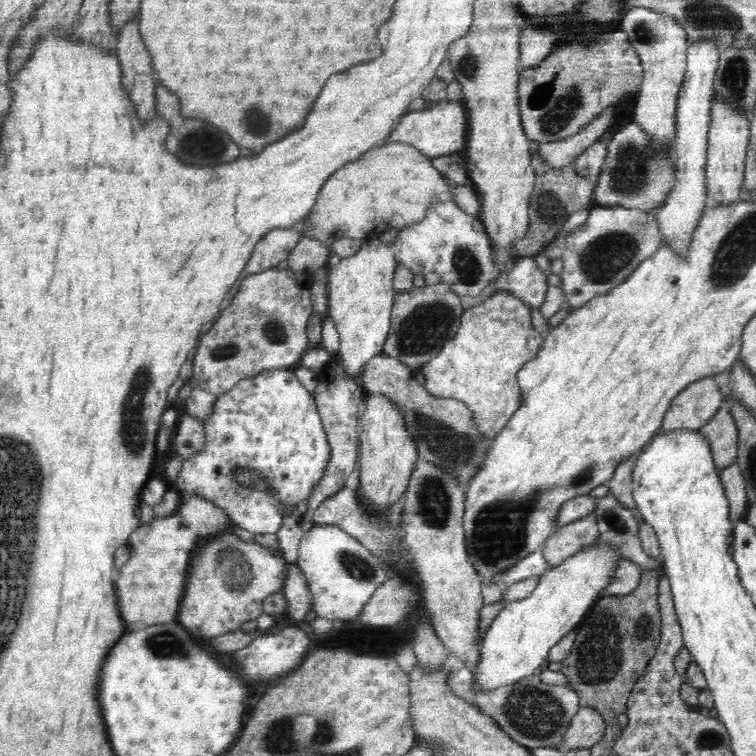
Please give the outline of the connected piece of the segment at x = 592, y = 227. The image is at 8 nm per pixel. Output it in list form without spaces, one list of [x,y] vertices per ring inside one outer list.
[[[622,206],[590,207],[589,217],[582,226],[576,227],[568,236],[563,238],[562,259],[562,290],[568,298],[568,308],[582,308],[600,295],[606,295],[620,283],[629,278],[629,274],[658,247],[663,246],[662,235],[659,234],[658,221],[655,215],[638,209]]]

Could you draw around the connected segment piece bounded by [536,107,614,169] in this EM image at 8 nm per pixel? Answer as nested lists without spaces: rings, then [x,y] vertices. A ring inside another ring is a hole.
[[[606,107],[589,126],[578,131],[576,135],[562,140],[537,145],[537,152],[551,167],[566,167],[573,164],[573,160],[584,152],[590,144],[600,139],[600,136],[610,128],[614,120],[614,107]]]

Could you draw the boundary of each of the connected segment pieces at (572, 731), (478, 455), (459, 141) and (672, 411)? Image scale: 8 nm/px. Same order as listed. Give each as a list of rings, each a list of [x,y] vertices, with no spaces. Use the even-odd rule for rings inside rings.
[[[580,707],[557,748],[566,752],[571,749],[586,752],[604,734],[604,729],[603,716],[596,708]]]
[[[384,352],[374,355],[365,364],[360,380],[364,395],[384,395],[398,407],[422,459],[435,464],[438,468],[446,468],[446,472],[452,473],[462,482],[467,484],[471,482],[478,468],[482,468],[482,460],[486,460],[492,440],[484,440],[478,434],[474,417],[461,400],[432,396],[422,385],[414,383],[413,370]]]
[[[440,100],[437,106],[421,111],[410,111],[401,116],[397,127],[390,133],[388,142],[405,142],[415,146],[427,157],[438,157],[459,151],[468,140],[468,112],[462,101]]]
[[[715,376],[703,377],[676,395],[657,432],[678,428],[697,430],[717,414],[724,400]]]

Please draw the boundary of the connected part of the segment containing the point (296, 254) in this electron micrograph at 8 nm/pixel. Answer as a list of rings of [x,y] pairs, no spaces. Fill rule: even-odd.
[[[302,236],[287,258],[288,269],[292,269],[294,272],[309,270],[314,273],[319,267],[327,266],[331,254],[332,252],[326,243]]]

